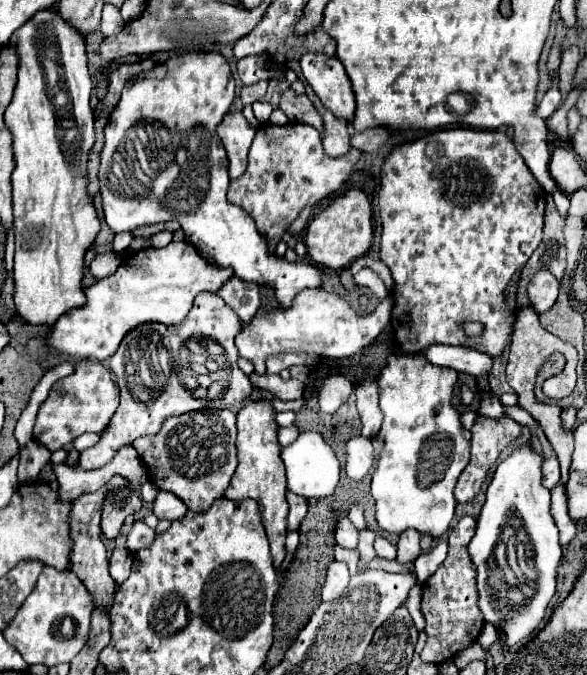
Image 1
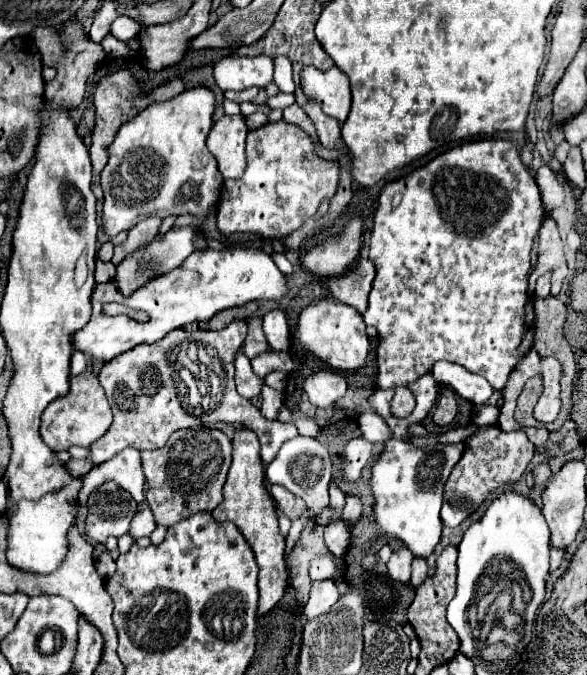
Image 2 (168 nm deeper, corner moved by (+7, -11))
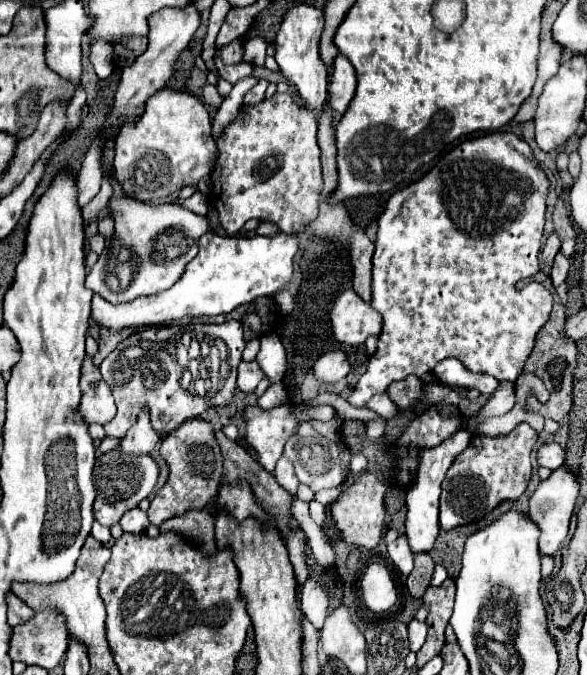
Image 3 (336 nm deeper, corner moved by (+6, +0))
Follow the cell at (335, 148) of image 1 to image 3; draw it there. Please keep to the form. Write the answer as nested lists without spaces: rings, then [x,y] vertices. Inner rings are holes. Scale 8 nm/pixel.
[[[302,3],[298,7],[292,7],[286,13],[282,27],[274,41],[276,45],[274,57],[276,57],[280,71],[298,89],[304,103],[316,111],[322,111],[326,103],[326,87],[328,87],[328,71],[326,71],[326,65],[322,65],[322,59],[318,53],[318,37],[322,35],[322,25],[324,25],[322,11],[308,3]]]

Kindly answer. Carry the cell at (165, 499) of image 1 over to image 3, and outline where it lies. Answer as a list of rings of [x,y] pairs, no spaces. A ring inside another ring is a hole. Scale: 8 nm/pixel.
[[[138,507],[136,509],[130,509],[128,513],[124,513],[124,517],[120,519],[120,527],[126,531],[126,533],[144,533],[146,527],[148,527],[148,515],[144,511],[140,511]]]

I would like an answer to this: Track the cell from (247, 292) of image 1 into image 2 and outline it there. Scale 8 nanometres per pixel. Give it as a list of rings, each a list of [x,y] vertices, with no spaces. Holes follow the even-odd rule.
[[[239,348],[237,358],[235,358],[235,384],[237,384],[237,392],[245,398],[253,398],[259,394],[259,388],[263,384],[261,378],[257,378],[251,370],[251,362],[245,356],[245,352]]]

